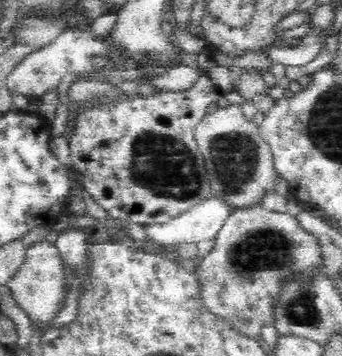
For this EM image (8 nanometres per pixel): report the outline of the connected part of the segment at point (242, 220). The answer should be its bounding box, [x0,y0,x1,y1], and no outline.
[190,203,321,340]

